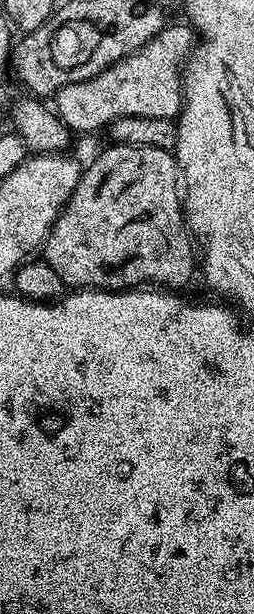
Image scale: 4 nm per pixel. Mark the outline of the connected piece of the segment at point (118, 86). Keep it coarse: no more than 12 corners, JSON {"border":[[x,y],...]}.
{"border":[[167,23],[53,94],[68,129],[178,118],[197,37]]}

